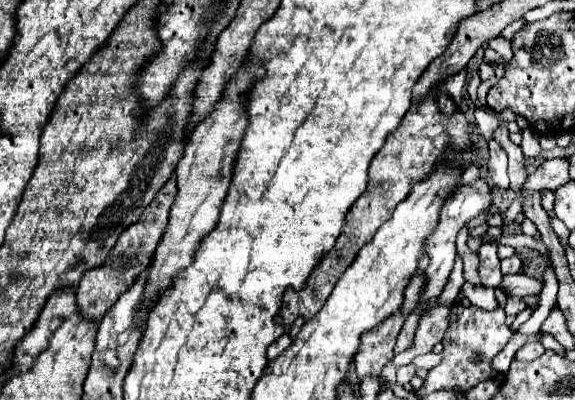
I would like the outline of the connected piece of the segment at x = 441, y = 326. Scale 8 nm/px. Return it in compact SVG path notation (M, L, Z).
M438 306L438 308L430 310L426 316L422 316L412 346L394 356L394 366L396 368L412 362L414 356L428 354L434 348L434 344L438 344L442 340L444 332L450 324L450 308L452 306Z

